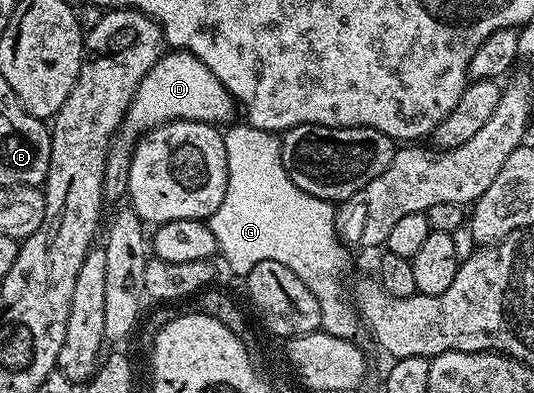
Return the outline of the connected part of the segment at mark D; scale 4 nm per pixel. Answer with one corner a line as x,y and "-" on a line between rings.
164,51
163,57
151,67
149,74
141,78
141,86
137,86
131,105
127,107
127,112
123,116
123,125
119,127
115,139
111,142
105,162
104,197
111,201
127,196
131,154
143,133
150,132
151,129
171,120
196,120
223,126
236,119
235,110
237,111
237,102
217,78
217,74
213,74
213,70
205,66
205,62
198,60
192,52

